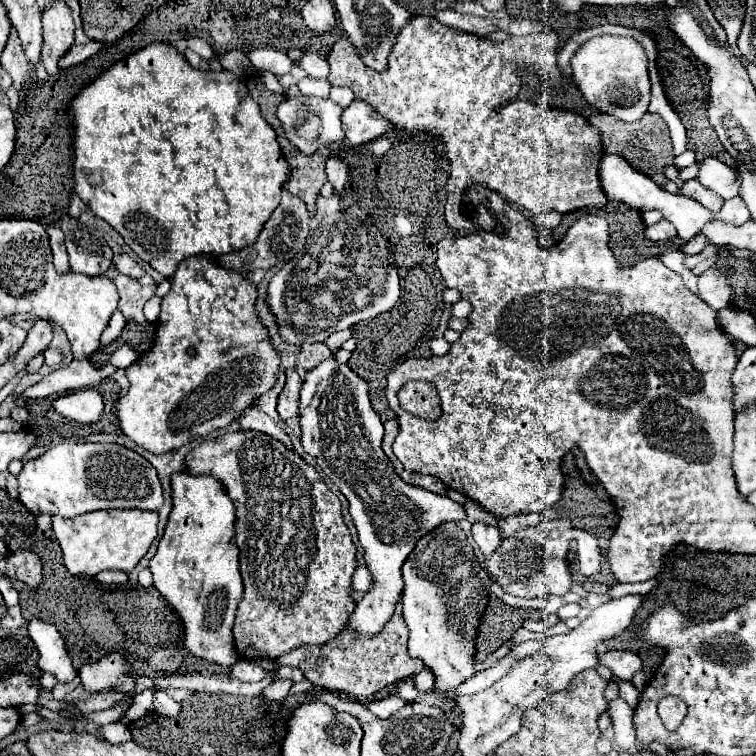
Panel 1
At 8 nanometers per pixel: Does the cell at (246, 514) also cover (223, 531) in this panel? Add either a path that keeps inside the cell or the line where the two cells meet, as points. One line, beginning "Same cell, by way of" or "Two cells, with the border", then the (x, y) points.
Two cells, with the border (207, 476), (223, 483), (226, 493), (236, 508), (235, 542), (240, 550), (240, 573), (243, 582)

